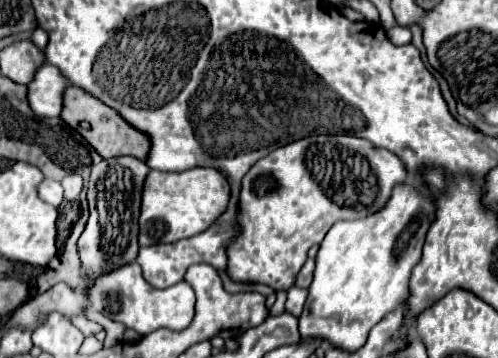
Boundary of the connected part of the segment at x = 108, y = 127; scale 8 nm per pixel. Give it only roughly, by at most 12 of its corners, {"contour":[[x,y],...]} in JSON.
{"contour":[[69,85],[61,119],[103,157],[147,159],[149,139]]}

